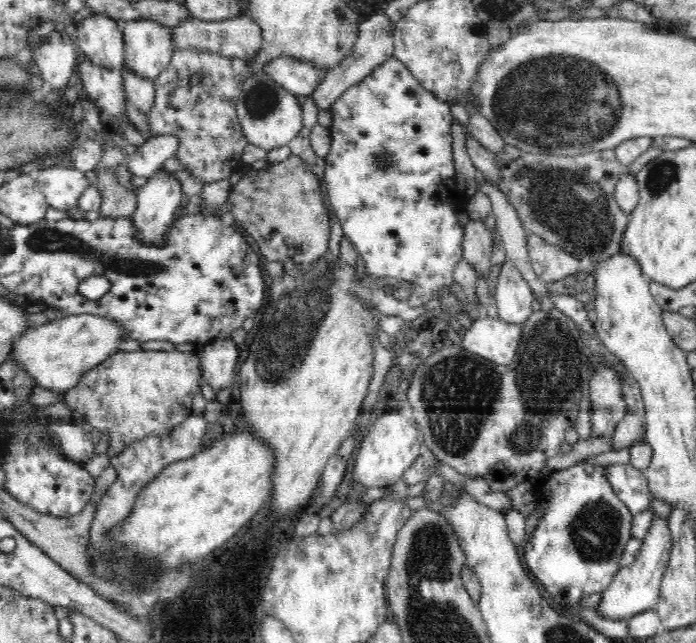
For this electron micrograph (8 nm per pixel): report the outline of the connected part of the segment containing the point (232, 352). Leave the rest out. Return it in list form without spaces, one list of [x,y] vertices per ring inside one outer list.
[[[220,338],[203,346],[199,357],[202,384],[208,384],[216,393],[235,384],[239,349],[231,338]]]

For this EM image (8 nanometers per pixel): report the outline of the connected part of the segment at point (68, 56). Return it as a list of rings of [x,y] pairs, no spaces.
[[[58,40],[42,44],[33,52],[33,62],[38,66],[43,82],[52,88],[64,88],[75,74],[79,55],[76,55],[72,40]]]

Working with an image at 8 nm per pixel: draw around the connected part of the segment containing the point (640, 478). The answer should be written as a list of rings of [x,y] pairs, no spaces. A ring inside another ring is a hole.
[[[612,464],[606,470],[606,481],[633,516],[651,509],[650,485],[644,472],[631,465]]]

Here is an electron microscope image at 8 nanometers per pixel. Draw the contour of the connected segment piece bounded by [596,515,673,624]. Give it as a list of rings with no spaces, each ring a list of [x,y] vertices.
[[[655,515],[655,522],[650,526],[642,542],[642,548],[630,566],[622,567],[613,582],[601,593],[597,610],[604,618],[617,620],[622,624],[636,623],[641,611],[654,609],[659,598],[659,589],[663,576],[668,569],[669,554],[672,548],[672,535],[668,521]]]

